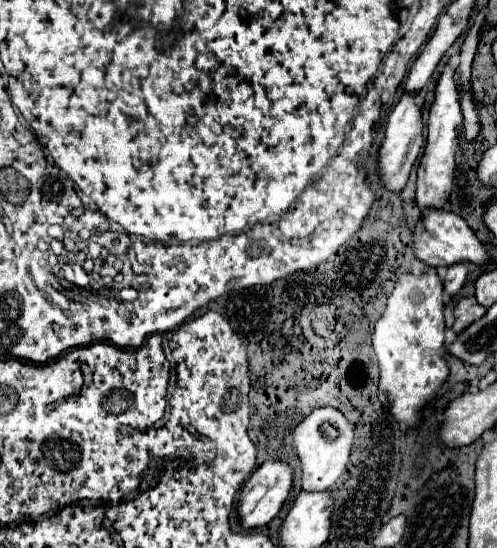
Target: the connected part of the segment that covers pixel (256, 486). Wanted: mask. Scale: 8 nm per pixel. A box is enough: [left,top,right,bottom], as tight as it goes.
[237,459,293,527]

